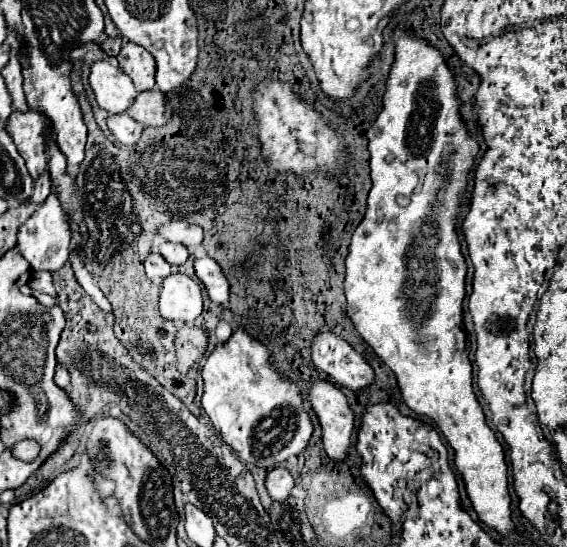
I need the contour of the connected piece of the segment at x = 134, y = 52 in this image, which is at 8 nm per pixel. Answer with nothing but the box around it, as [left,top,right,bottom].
[117,43,155,91]

